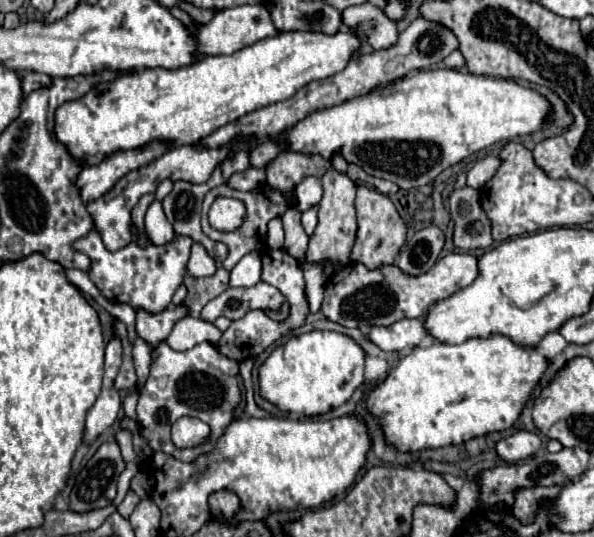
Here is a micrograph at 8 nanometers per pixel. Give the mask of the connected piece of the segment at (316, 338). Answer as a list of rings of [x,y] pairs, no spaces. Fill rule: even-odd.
[[[309,332],[291,338],[273,350],[259,368],[261,396],[283,412],[317,416],[345,404],[357,388],[365,384],[365,350],[349,336],[339,332]]]

